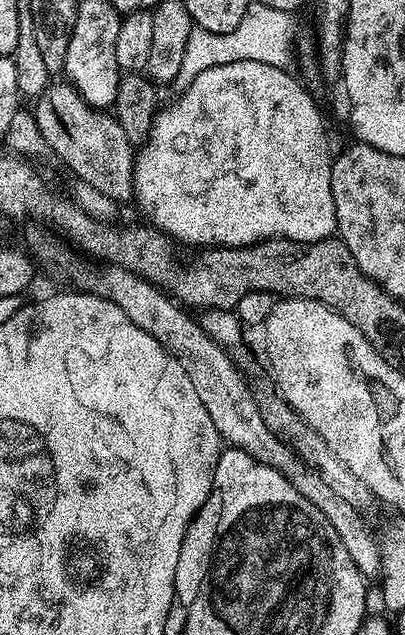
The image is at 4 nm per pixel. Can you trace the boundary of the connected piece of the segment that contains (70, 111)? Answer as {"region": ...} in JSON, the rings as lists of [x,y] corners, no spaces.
{"region":[[[66,81],[52,82],[44,89],[34,105],[33,116],[41,137],[47,143],[48,152],[51,155],[55,154],[76,175],[74,178],[78,182],[93,185],[93,189],[97,189],[97,193],[105,193],[105,197],[115,200],[116,204],[119,205],[123,205],[126,199],[130,200],[134,196],[137,151],[133,146],[133,140],[125,133],[125,129],[121,129],[114,114],[89,105],[85,101],[85,97],[81,97],[81,93],[77,93],[75,86]]]}

